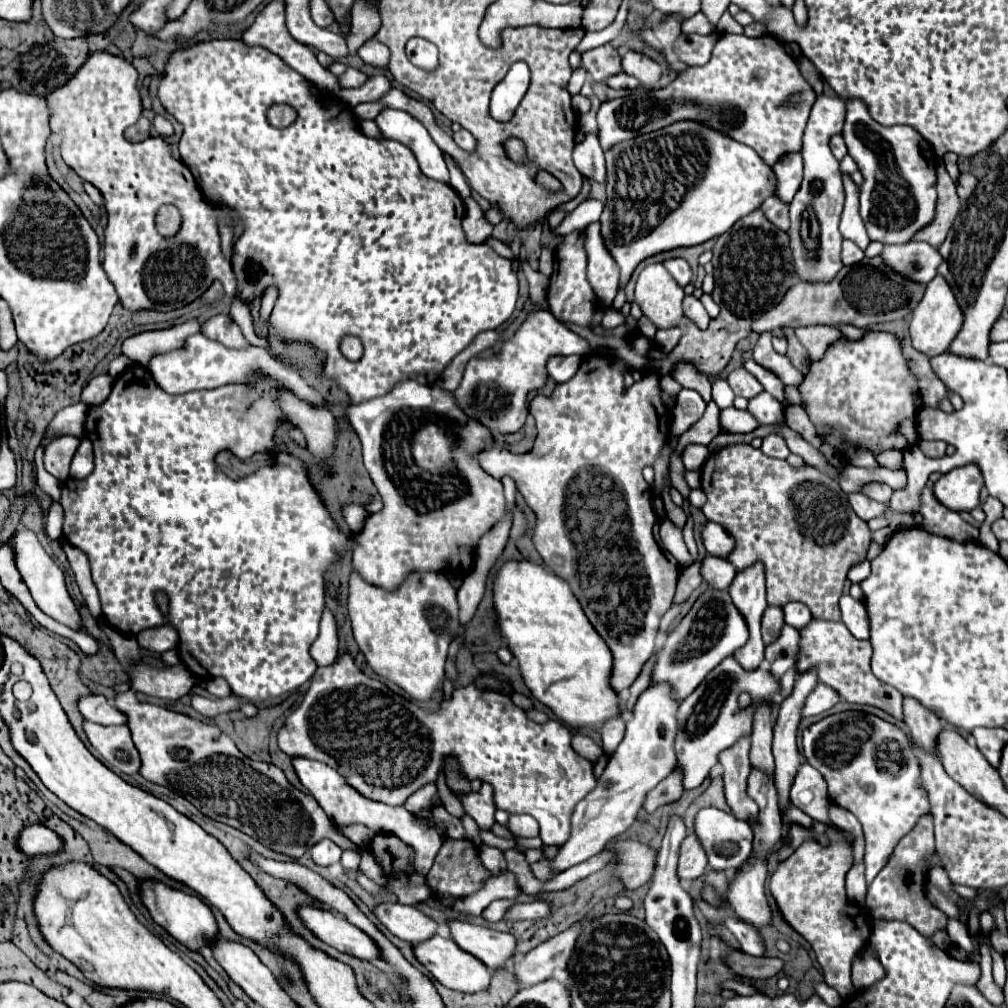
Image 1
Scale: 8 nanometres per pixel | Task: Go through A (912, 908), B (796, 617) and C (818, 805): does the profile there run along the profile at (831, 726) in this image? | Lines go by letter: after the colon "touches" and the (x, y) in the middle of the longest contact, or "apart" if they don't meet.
A: touches (895, 847)
B: apart
C: touches (820, 773)

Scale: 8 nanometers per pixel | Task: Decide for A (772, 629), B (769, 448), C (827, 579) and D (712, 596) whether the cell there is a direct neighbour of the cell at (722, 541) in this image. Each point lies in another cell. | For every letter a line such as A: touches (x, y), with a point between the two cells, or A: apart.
A: apart
B: apart
C: touches (729, 534)
D: apart

